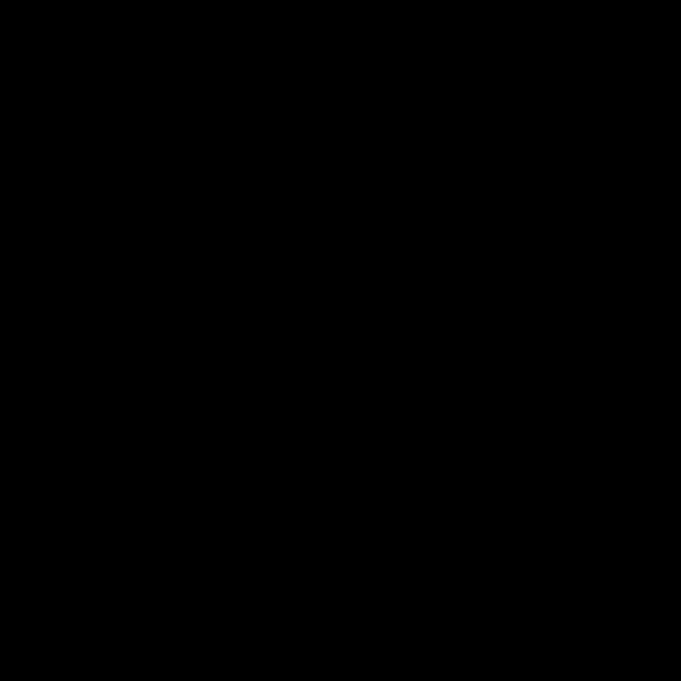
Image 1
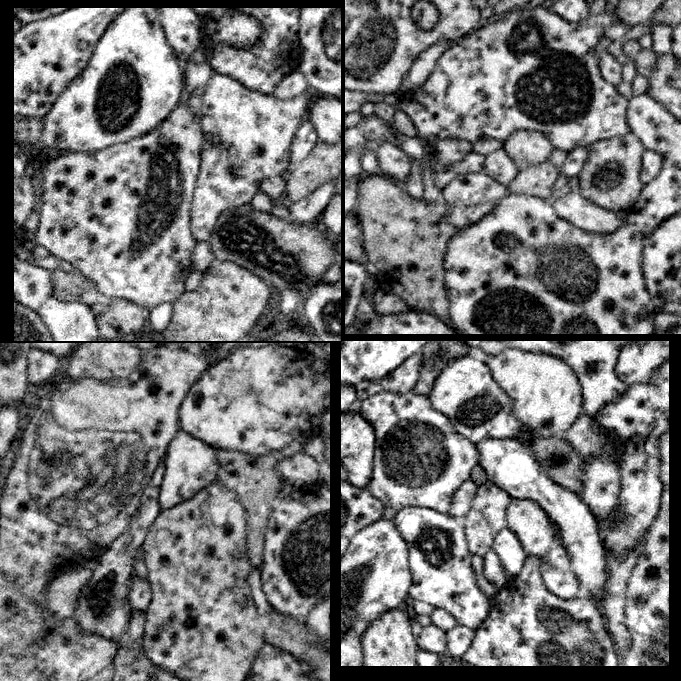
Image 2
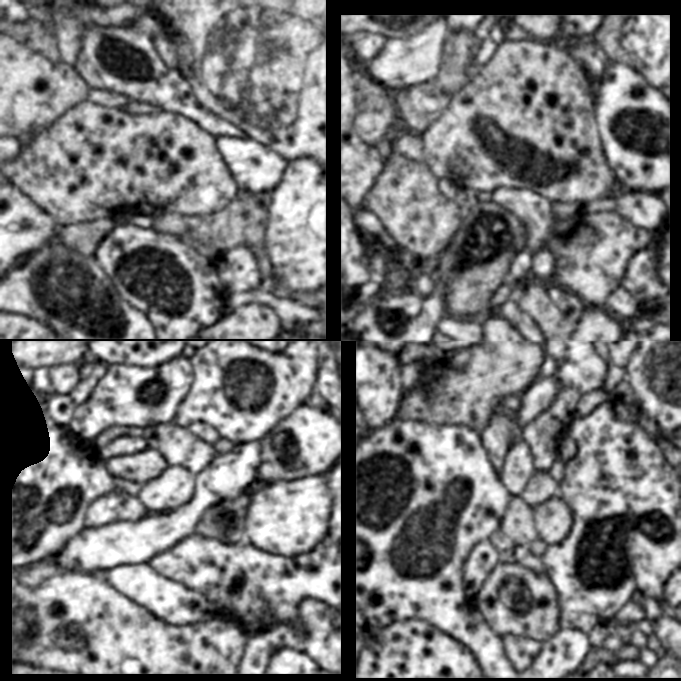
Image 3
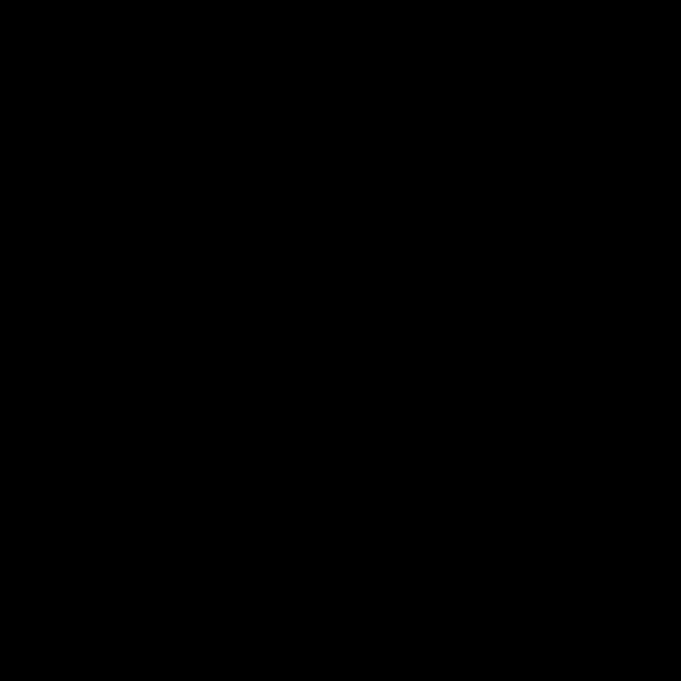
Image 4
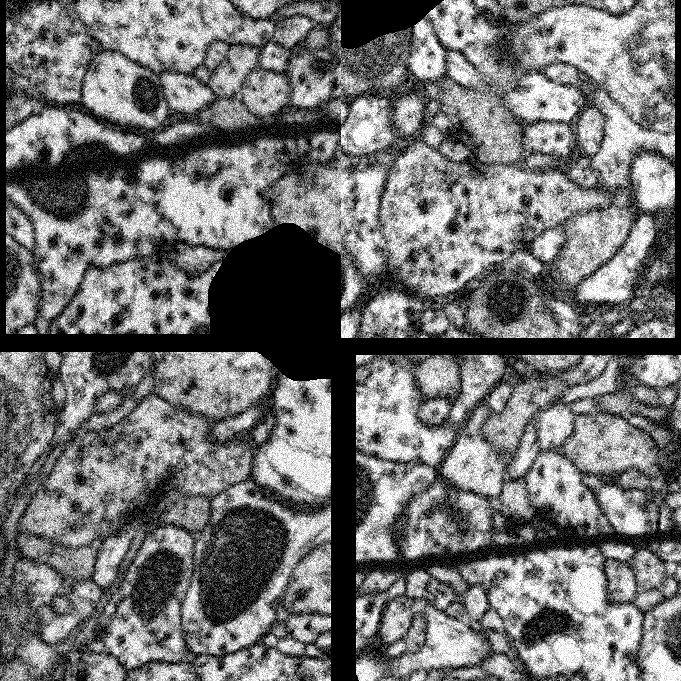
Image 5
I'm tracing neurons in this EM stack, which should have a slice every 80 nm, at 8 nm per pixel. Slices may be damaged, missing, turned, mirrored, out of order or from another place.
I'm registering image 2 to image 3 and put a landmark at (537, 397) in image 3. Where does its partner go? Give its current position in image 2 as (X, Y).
(405, 176)

